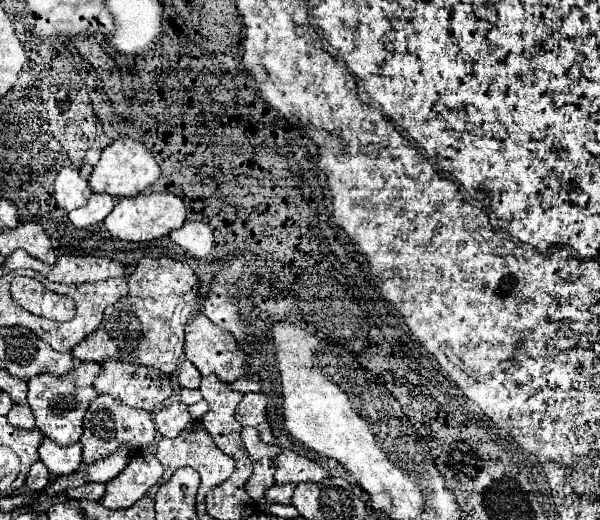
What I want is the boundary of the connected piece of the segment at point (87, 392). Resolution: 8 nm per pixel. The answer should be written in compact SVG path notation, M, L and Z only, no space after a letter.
M80 362L68 376L50 376L40 374L28 380L28 402L34 412L38 428L46 434L46 438L54 440L60 446L74 444L82 436L82 418L90 404L90 400L96 396L96 390L92 386L94 378L100 374L100 364L96 362Z

